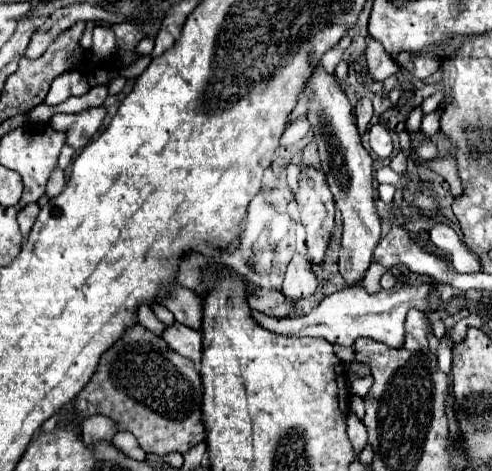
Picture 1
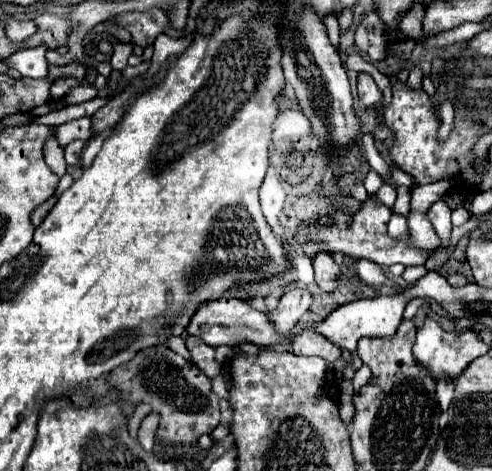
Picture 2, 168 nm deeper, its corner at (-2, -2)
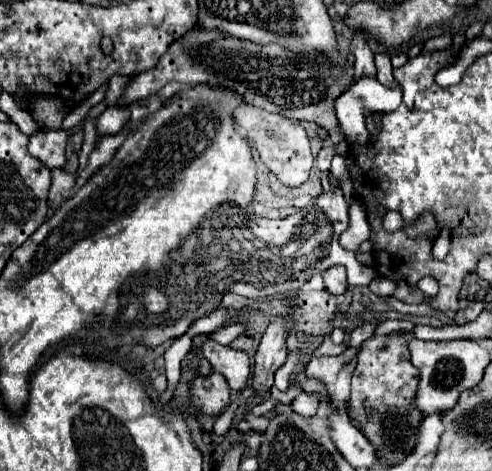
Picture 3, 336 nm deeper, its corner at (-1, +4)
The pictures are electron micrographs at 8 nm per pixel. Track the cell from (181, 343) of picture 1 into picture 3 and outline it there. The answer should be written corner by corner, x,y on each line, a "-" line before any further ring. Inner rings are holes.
206,339
202,353
210,361
212,369
222,373
228,379
234,391
240,391
246,387
246,381
250,375
250,359
244,351
220,345
214,339

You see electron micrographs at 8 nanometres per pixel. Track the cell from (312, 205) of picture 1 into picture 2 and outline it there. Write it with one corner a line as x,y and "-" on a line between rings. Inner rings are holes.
319,253
313,257
313,269
315,269
315,283
323,291
333,291
337,287
339,279
339,265
333,261
329,253

